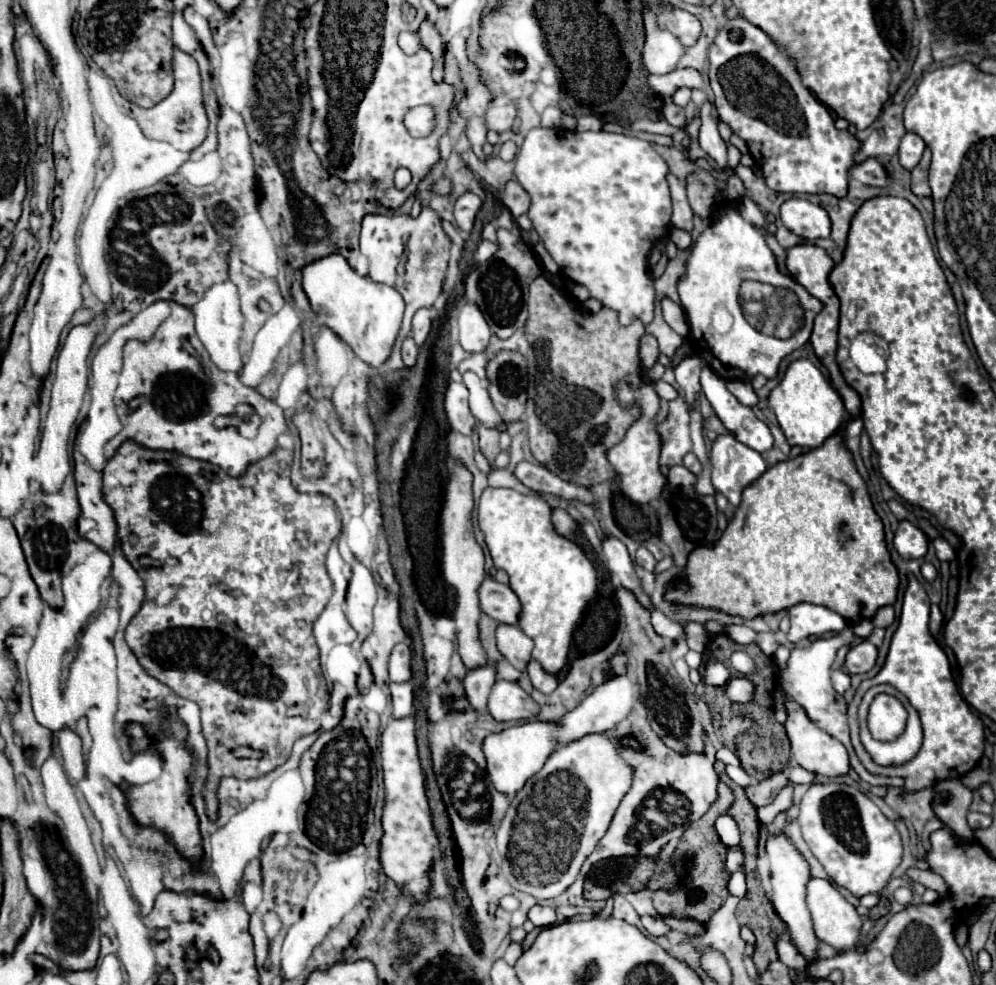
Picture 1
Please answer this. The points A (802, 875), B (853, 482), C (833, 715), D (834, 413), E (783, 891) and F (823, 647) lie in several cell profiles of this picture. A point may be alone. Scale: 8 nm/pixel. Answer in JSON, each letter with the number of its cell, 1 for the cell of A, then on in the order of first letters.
{"A":1,"B":2,"C":3,"D":4,"E":1,"F":3}

